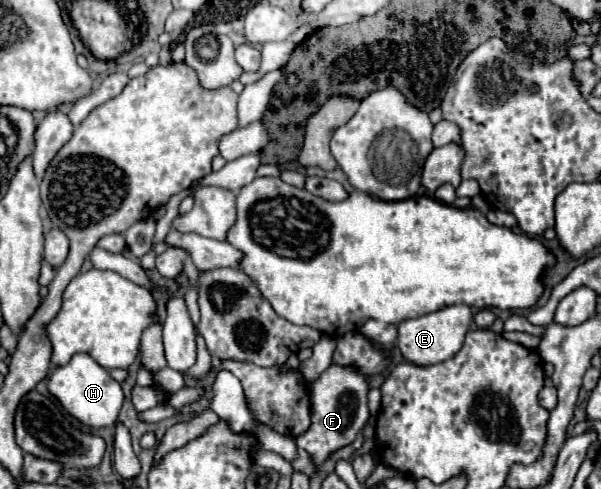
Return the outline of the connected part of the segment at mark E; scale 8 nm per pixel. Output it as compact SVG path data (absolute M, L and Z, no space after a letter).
M452 305L434 313L426 313L418 319L408 319L398 325L396 345L402 357L412 365L436 365L460 351L464 345L464 337L472 323L472 311L468 305Z

